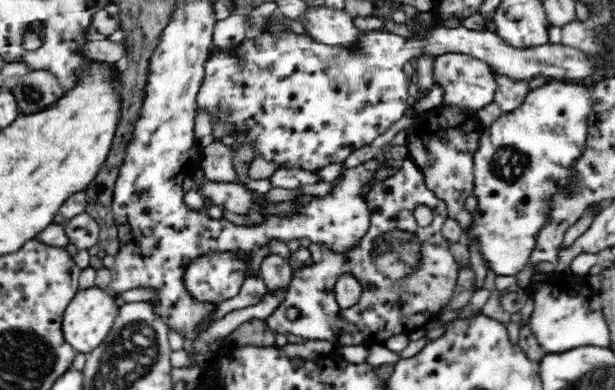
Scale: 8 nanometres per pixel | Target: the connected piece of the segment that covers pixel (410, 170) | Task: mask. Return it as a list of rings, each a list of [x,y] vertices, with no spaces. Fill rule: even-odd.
[[[408,158],[404,159],[402,168],[382,182],[376,182],[364,196],[368,201],[369,227],[359,241],[349,249],[334,251],[332,247],[321,242],[311,242],[307,247],[310,263],[302,264],[302,269],[291,278],[286,301],[266,320],[270,328],[279,334],[294,334],[304,340],[327,340],[334,344],[356,346],[362,344],[370,347],[383,344],[388,338],[400,334],[415,337],[426,325],[436,320],[438,315],[454,298],[458,286],[460,264],[450,252],[450,241],[442,234],[444,221],[449,217],[443,200],[436,198],[423,183],[421,172]],[[418,204],[428,204],[433,208],[434,219],[426,227],[419,226],[412,216]],[[343,275],[350,275],[362,286],[358,302],[348,310],[341,310],[335,301],[335,283]],[[288,310],[298,310],[295,320],[288,318]]]

